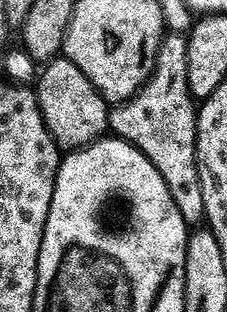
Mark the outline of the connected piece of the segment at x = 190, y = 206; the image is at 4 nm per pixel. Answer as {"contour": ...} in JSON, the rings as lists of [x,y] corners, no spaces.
{"contour":[[[164,35],[154,74],[133,99],[110,109],[109,128],[118,139],[141,150],[141,154],[153,162],[157,174],[165,178],[165,186],[169,186],[169,194],[173,194],[173,202],[177,202],[177,210],[181,210],[187,225],[200,225],[207,211],[197,158],[199,114],[197,101],[189,90],[189,46],[186,35]]]}

